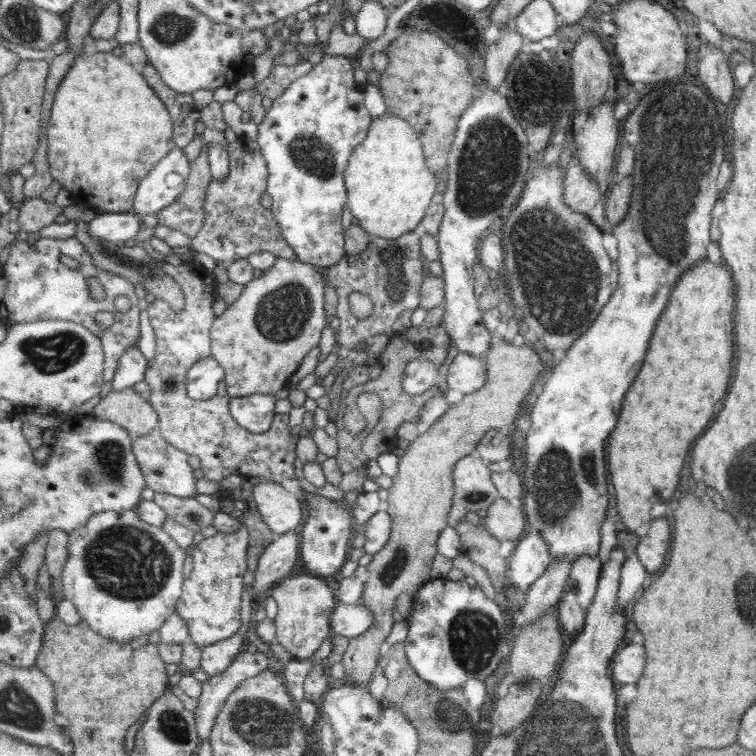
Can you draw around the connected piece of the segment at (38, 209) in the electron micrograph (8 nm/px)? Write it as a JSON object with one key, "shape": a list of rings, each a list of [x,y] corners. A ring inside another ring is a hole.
{"shape":[[[40,197],[25,198],[19,206],[18,224],[26,233],[38,233],[63,214],[63,207],[48,203]]]}

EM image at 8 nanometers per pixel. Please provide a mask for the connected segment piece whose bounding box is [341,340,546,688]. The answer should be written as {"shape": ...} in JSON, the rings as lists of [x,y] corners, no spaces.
{"shape":[[[505,340],[491,345],[486,352],[486,383],[476,392],[465,394],[463,399],[456,405],[450,407],[434,424],[422,428],[417,439],[410,444],[404,457],[398,463],[398,472],[393,478],[392,486],[384,492],[387,502],[386,512],[390,515],[392,526],[391,535],[388,542],[376,553],[366,566],[368,578],[364,583],[364,594],[362,594],[362,604],[370,609],[373,614],[373,626],[370,626],[361,636],[350,639],[348,648],[345,650],[341,663],[344,666],[345,682],[350,685],[366,685],[372,680],[372,674],[378,666],[385,649],[385,640],[389,636],[395,621],[392,617],[394,604],[400,595],[410,594],[414,596],[416,591],[422,587],[429,579],[432,569],[433,558],[437,553],[437,540],[441,530],[446,528],[446,518],[452,506],[452,496],[454,496],[453,470],[455,464],[465,456],[475,453],[480,439],[490,429],[506,430],[506,426],[514,422],[514,418],[521,413],[520,402],[532,391],[534,383],[537,382],[540,372],[546,367],[540,362],[538,353],[534,351],[534,346],[525,343],[522,347],[514,347]]]}

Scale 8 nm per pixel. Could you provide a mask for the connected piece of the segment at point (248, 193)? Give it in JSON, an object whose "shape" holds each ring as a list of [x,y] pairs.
{"shape":[[[240,137],[228,143],[230,172],[224,180],[211,179],[203,200],[204,225],[191,240],[190,249],[208,254],[217,262],[229,264],[254,254],[271,252],[274,256],[297,259],[278,228],[271,209],[260,203],[267,189],[268,170],[260,146],[250,138]]]}

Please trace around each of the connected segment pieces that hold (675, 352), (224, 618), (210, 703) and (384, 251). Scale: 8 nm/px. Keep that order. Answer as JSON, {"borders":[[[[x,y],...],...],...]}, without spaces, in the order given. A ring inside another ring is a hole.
{"borders":[[[[700,260],[698,264],[690,265],[673,284],[672,290],[665,309],[660,315],[660,320],[656,322],[656,328],[654,328],[654,334],[650,338],[650,346],[648,346],[648,352],[646,352],[646,358],[644,358],[644,364],[636,376],[636,380],[632,382],[630,390],[626,392],[624,396],[624,402],[622,402],[622,408],[620,408],[620,418],[618,418],[618,424],[614,428],[614,432],[610,434],[608,438],[608,472],[610,472],[610,478],[612,478],[612,486],[614,486],[614,492],[616,492],[616,498],[618,498],[618,504],[616,508],[618,514],[624,526],[631,533],[642,533],[644,528],[652,521],[652,506],[660,500],[668,500],[672,498],[674,490],[678,488],[678,480],[680,480],[680,472],[684,468],[684,458],[688,456],[690,452],[690,442],[696,440],[696,436],[700,436],[704,432],[704,428],[708,426],[708,422],[712,420],[712,416],[716,414],[716,402],[720,402],[724,396],[726,396],[726,390],[728,390],[728,382],[730,382],[730,372],[732,372],[732,354],[734,354],[734,324],[732,324],[732,314],[734,314],[734,284],[732,284],[732,278],[730,278],[730,272],[710,260]]],[[[230,512],[239,521],[236,532],[218,531],[211,538],[198,537],[194,546],[189,546],[188,554],[192,556],[192,573],[182,586],[182,595],[176,604],[178,613],[188,625],[189,637],[193,644],[206,648],[234,636],[241,625],[241,599],[244,588],[243,578],[247,571],[247,550],[249,532],[245,526],[244,512]]],[[[243,649],[224,672],[201,682],[201,695],[198,698],[196,712],[193,714],[199,744],[209,738],[215,718],[236,687],[243,680],[252,678],[266,669],[268,669],[268,657],[264,653],[258,650],[250,653]]],[[[416,231],[395,240],[373,237],[366,250],[355,255],[345,253],[338,264],[328,268],[326,283],[337,290],[338,296],[335,316],[340,320],[340,324],[335,333],[336,347],[343,345],[353,352],[359,342],[389,331],[404,310],[414,310],[419,306],[421,284],[425,277],[419,238],[420,234]],[[356,291],[365,292],[374,303],[373,313],[364,320],[356,318],[349,310],[348,295]]]]}

